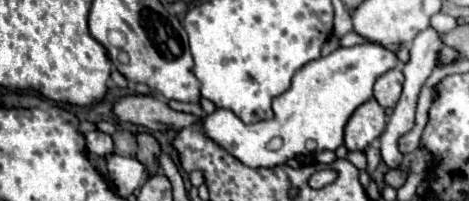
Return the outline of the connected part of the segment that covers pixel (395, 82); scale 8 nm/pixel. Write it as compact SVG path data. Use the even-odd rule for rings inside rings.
M394 67L392 71L386 71L382 77L376 79L374 99L380 103L380 107L392 109L398 103L402 93L402 83L404 83L404 75L398 67Z

